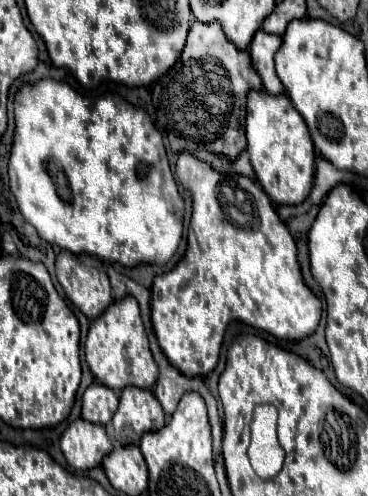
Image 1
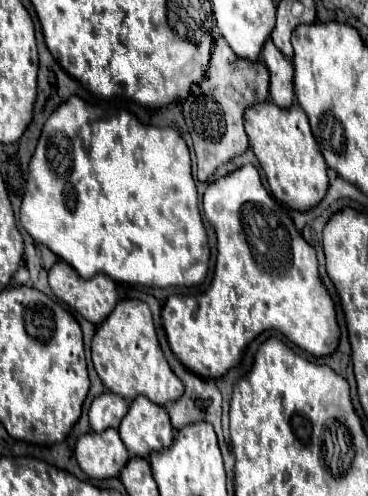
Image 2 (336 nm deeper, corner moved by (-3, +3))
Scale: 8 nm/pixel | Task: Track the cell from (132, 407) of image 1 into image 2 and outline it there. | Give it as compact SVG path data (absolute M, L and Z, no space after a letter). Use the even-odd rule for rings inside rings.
M138 396L130 404L130 410L120 424L120 438L122 438L122 442L126 444L126 448L132 456L148 458L152 452L162 452L174 442L174 430L172 430L172 424L170 424L170 416L162 406L150 402L144 396Z

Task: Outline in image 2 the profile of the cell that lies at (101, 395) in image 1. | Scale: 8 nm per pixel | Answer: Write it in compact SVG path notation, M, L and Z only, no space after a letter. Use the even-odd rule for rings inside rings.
M104 392L94 398L90 406L90 426L94 432L102 432L106 428L118 428L120 420L126 416L128 402L118 398L112 392Z

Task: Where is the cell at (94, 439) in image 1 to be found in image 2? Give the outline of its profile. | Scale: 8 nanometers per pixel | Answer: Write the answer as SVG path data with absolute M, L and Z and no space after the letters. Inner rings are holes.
M114 428L80 436L74 454L80 468L96 480L118 478L122 466L126 466L130 458L124 442L120 440L118 430Z

